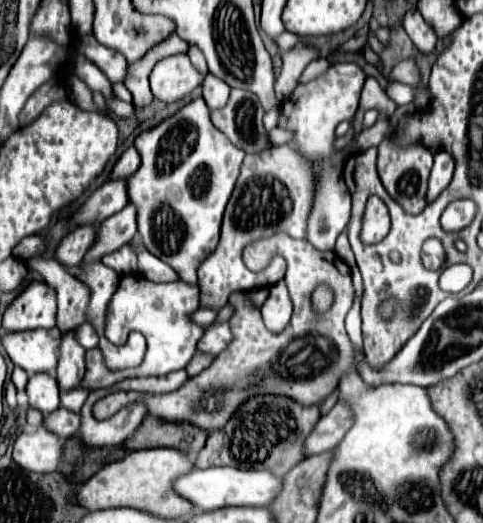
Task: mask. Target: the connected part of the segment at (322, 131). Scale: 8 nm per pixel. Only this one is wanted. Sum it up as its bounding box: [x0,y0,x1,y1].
[280,62,366,158]

